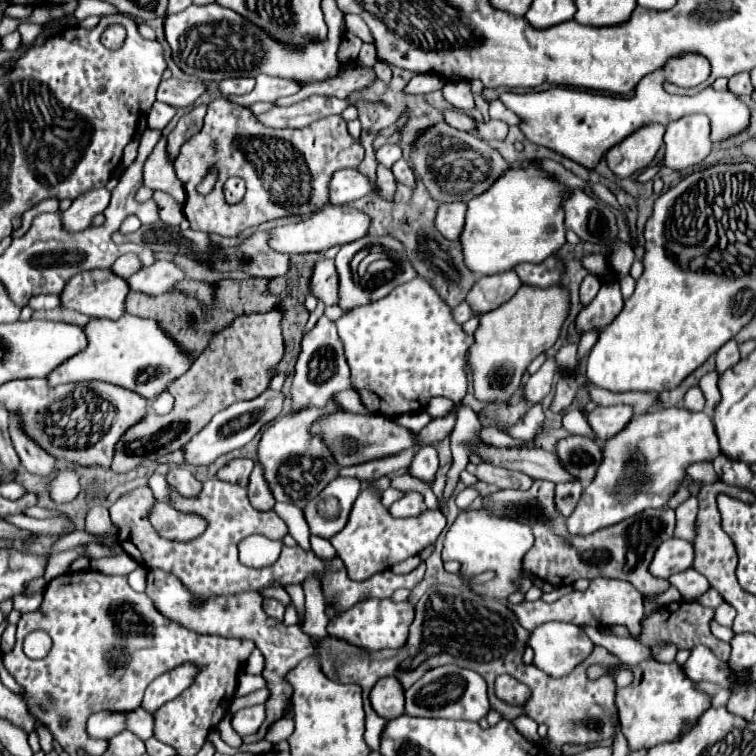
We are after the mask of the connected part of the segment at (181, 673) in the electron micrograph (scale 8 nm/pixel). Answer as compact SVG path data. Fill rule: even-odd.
M183 663L175 669L171 669L171 673L163 673L159 677L155 677L155 681L151 681L151 685L145 691L143 709L155 711L161 705L165 705L167 701L181 695L195 681L195 673L199 673L199 669L195 665Z

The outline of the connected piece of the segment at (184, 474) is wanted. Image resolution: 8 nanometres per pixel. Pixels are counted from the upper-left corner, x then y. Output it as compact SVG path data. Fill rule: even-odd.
M171 469L167 473L167 481L183 497L199 497L203 487L187 469Z

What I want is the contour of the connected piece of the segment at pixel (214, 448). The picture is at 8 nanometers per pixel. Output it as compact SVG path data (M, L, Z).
M265 391L261 393L257 399L251 401L239 401L223 411L219 411L213 421L207 423L207 427L201 429L199 435L195 435L191 441L187 441L187 445L181 449L183 451L183 461L187 465L209 465L213 463L217 457L233 451L233 449L241 449L243 445L247 445L263 425L267 425L269 421L273 421L283 407L283 393L281 391Z

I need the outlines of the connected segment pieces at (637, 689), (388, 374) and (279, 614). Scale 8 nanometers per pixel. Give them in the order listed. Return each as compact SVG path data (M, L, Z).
M645 661L631 667L635 679L629 687L617 689L617 709L621 717L621 731L627 739L629 751L651 749L659 743L675 741L693 727L697 717L711 707L711 697L697 691L691 679L677 663Z
M415 277L409 283L395 287L387 297L373 301L371 305L361 305L345 311L335 321L339 339L343 341L343 351L351 367L351 387L357 391L361 403L373 411L387 417L397 417L407 411L423 411L431 397L447 397L455 403L467 393L467 363L465 353L473 343L471 335L465 335L461 325L451 317L451 309L443 303L437 291Z
M265 599L265 601L263 601L263 611L265 611L269 617L273 617L273 619L283 621L285 607L283 607L277 599Z

